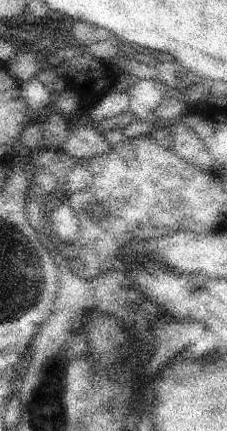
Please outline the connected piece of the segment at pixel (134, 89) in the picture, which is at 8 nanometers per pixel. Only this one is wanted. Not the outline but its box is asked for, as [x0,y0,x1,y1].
[127,79,167,121]

